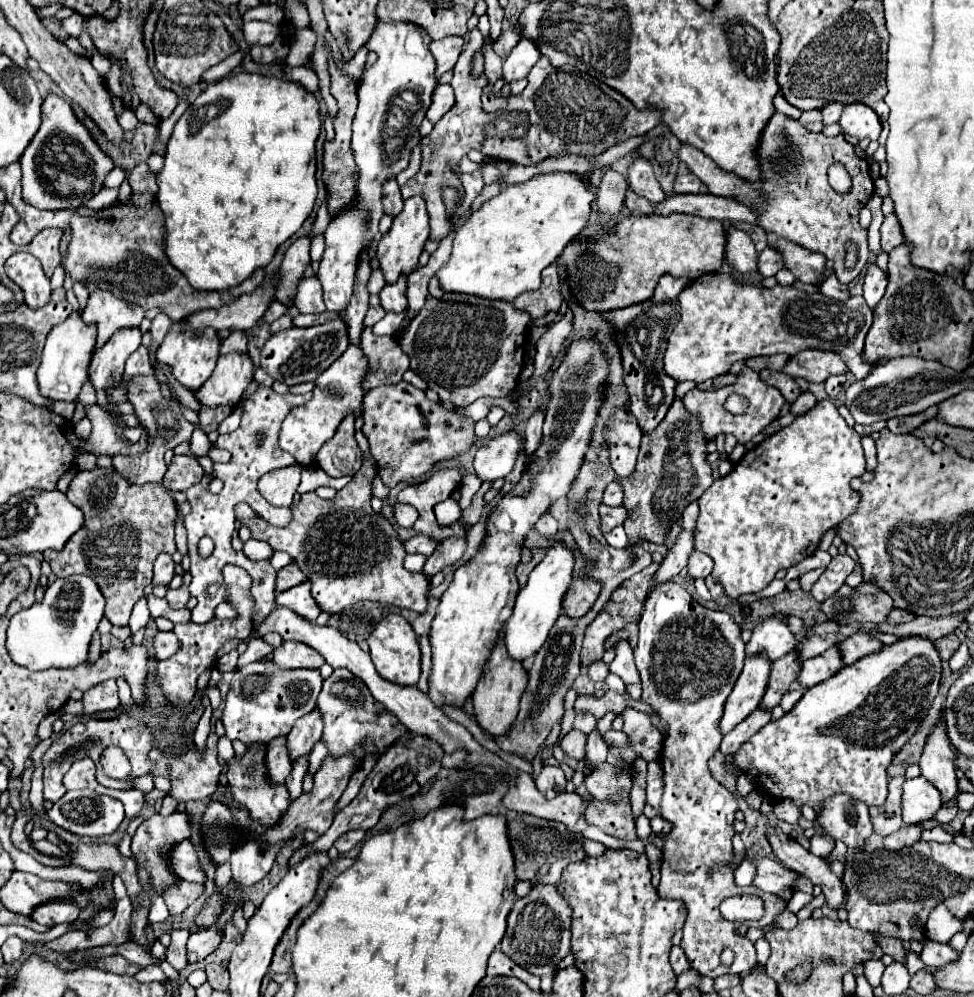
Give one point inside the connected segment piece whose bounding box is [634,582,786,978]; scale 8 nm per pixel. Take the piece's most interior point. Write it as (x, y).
(687, 679)

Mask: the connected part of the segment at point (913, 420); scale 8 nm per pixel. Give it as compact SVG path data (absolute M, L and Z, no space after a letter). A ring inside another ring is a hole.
M936 406L928 408L926 412L920 414L912 414L912 416L900 416L900 418L890 418L886 422L886 428L894 434L906 434L906 432L914 432L918 426L922 426L926 420L936 418Z

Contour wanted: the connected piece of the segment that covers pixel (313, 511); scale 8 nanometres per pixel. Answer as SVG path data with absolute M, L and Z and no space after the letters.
M374 458L364 460L360 472L354 476L354 482L350 482L346 488L342 488L336 498L332 500L322 500L314 492L301 495L300 502L292 504L292 520L288 526L278 528L268 524L264 518L260 518L250 506L240 504L236 516L244 520L244 526L252 530L252 536L256 540L268 542L274 550L288 552L294 562L302 568L306 574L308 582L312 584L312 598L320 606L322 612L328 614L338 614L340 610L354 606L356 602L370 600L370 602L382 602L382 604L394 604L400 608L408 608L414 612L424 612L428 604L428 576L418 576L418 574L408 574L404 570L404 542L400 540L398 532L394 530L392 524L382 524L384 518L376 514L370 506L370 496L372 496L372 478L376 474L376 464Z

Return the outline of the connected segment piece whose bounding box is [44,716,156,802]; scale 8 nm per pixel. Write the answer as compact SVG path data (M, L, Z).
M120 716L120 718L114 718L114 720L86 720L86 722L78 722L74 724L72 728L68 728L64 734L60 734L52 746L48 748L48 752L44 754L44 800L48 802L56 802L60 796L64 796L66 788L62 784L62 776L68 772L70 764L78 758L92 758L96 762L96 776L98 776L98 782L108 786L108 776L102 772L102 766L100 766L100 754L102 750L108 746L108 744L114 744L114 746L120 746L130 764L132 764L132 770L130 770L130 776L124 778L124 780L116 780L116 786L118 790L128 790L128 788L134 788L134 780L142 774L148 774L152 772L152 762L148 758L148 752L150 748L156 744L156 738L152 734L150 728L146 728L144 724L136 722L136 720L130 720L128 716Z

